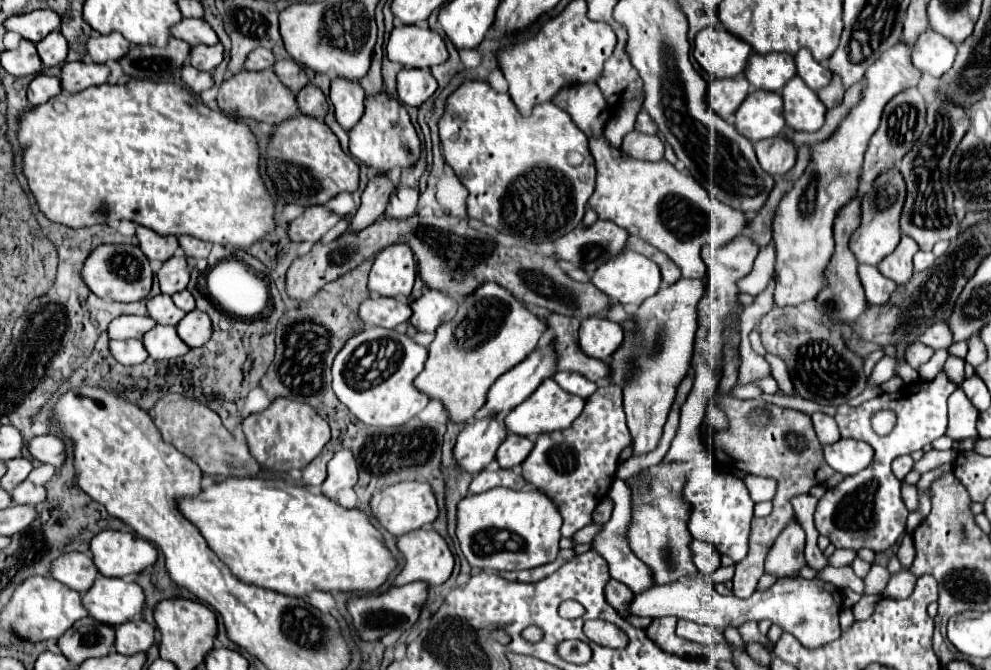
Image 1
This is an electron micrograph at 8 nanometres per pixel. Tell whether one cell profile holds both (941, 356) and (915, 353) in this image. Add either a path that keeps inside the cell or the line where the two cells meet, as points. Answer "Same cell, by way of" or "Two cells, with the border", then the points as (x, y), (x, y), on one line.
Two cells, with the border (917, 370), (917, 368), (920, 365), (922, 365), (923, 362), (927, 363), (931, 359), (931, 356), (934, 355), (936, 349)

